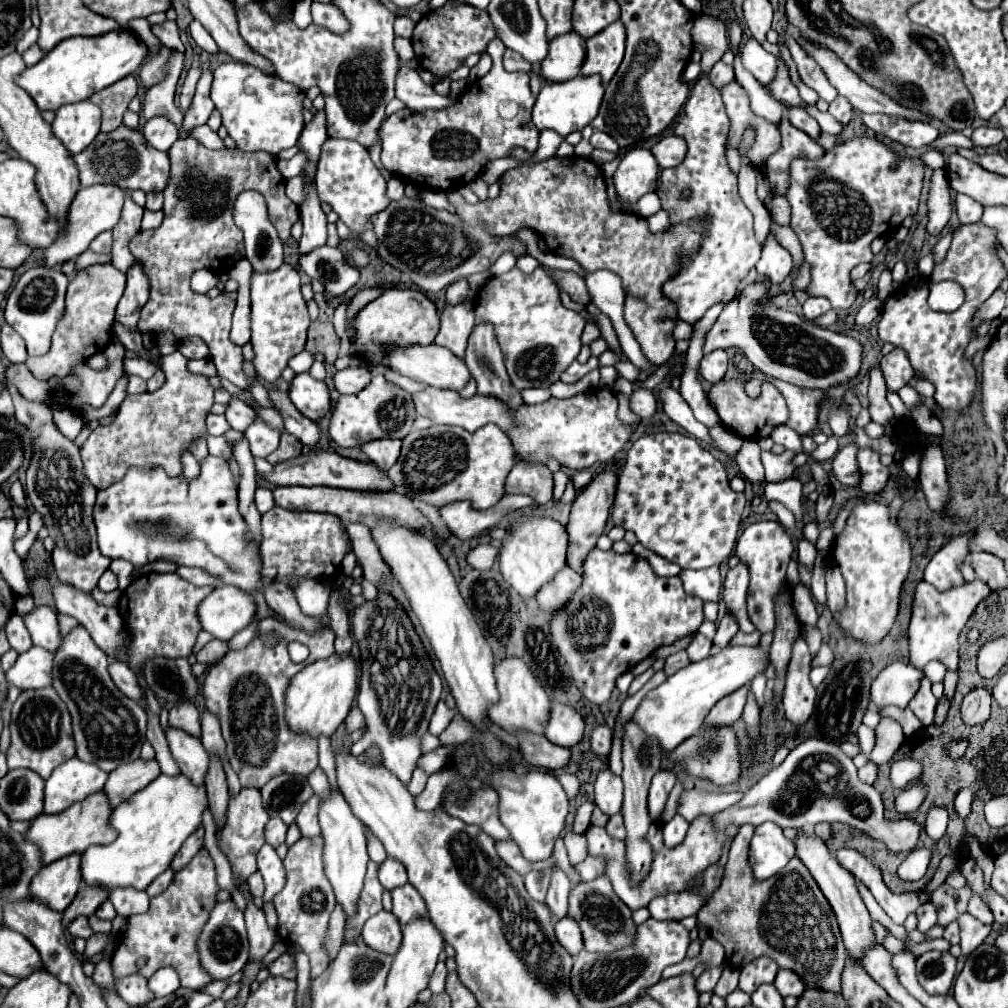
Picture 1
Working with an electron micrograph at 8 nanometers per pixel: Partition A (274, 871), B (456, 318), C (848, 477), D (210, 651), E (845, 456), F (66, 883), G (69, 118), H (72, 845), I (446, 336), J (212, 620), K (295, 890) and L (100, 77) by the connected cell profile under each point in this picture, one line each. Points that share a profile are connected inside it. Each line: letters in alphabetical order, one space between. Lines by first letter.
A
B I
C E
D
F
G
H
J
K
L

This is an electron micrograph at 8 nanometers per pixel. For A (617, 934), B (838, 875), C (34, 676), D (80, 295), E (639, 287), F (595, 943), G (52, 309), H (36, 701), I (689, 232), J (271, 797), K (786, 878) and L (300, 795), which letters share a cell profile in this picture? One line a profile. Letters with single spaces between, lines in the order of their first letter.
A F
B
C
D
E I
G
H
J L
K

